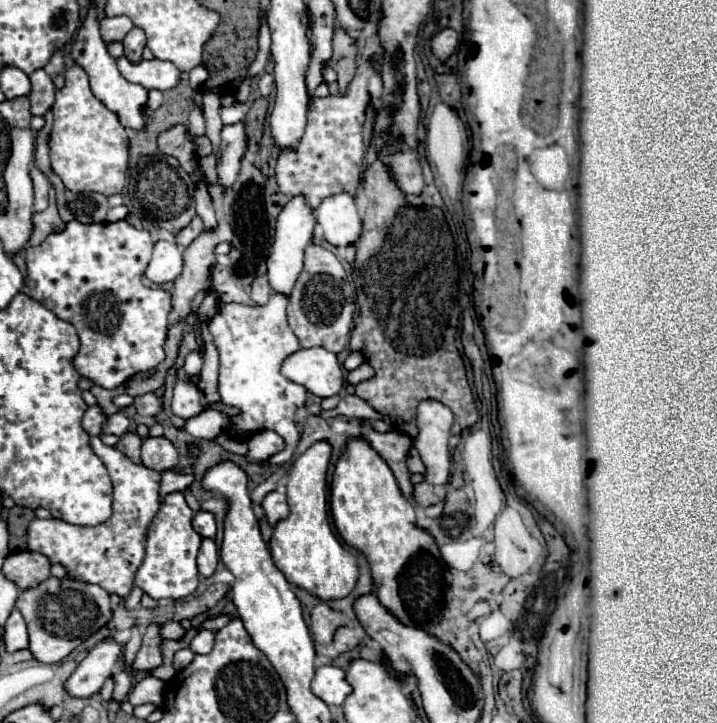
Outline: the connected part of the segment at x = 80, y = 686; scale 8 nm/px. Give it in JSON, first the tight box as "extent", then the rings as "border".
{"extent":[66,636,122,698],"border":[[[112,636],[102,638],[72,672],[66,682],[66,692],[78,698],[88,698],[100,692],[106,678],[114,674],[122,650],[122,644],[118,644]]]}

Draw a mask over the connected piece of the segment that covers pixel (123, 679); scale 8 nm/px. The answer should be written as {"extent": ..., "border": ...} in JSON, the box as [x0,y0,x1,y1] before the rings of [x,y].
{"extent":[112,670,132,702],"border":[[[124,670],[124,672],[114,674],[112,678],[116,682],[116,702],[120,702],[120,698],[124,698],[130,692],[130,688],[132,688],[132,674]]]}

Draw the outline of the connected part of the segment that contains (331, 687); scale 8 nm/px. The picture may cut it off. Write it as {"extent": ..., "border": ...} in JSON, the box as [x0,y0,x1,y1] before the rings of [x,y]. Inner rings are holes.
{"extent":[312,664,352,706],"border":[[[332,664],[316,668],[316,676],[312,680],[312,692],[324,700],[328,706],[342,704],[344,698],[352,692],[352,686],[344,678],[344,670]]]}

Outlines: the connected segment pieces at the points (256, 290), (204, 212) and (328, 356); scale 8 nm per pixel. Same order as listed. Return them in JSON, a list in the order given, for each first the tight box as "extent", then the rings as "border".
[{"extent":[250,276,272,304],"border":[[[258,276],[252,282],[252,294],[250,296],[256,304],[266,304],[268,302],[268,298],[272,296],[272,290],[270,290],[270,284],[268,284],[266,276]]]},{"extent":[194,178,218,230],"border":[[[204,178],[198,184],[198,188],[194,190],[194,200],[196,200],[196,214],[202,218],[204,230],[216,230],[218,222],[216,222],[216,216],[214,216],[214,206],[212,206],[210,194],[206,192],[206,180]]]},{"extent":[282,346,344,398],"border":[[[316,346],[300,348],[282,364],[282,374],[292,382],[306,386],[308,392],[328,398],[336,396],[344,386],[342,366],[338,364],[336,354]]]}]

